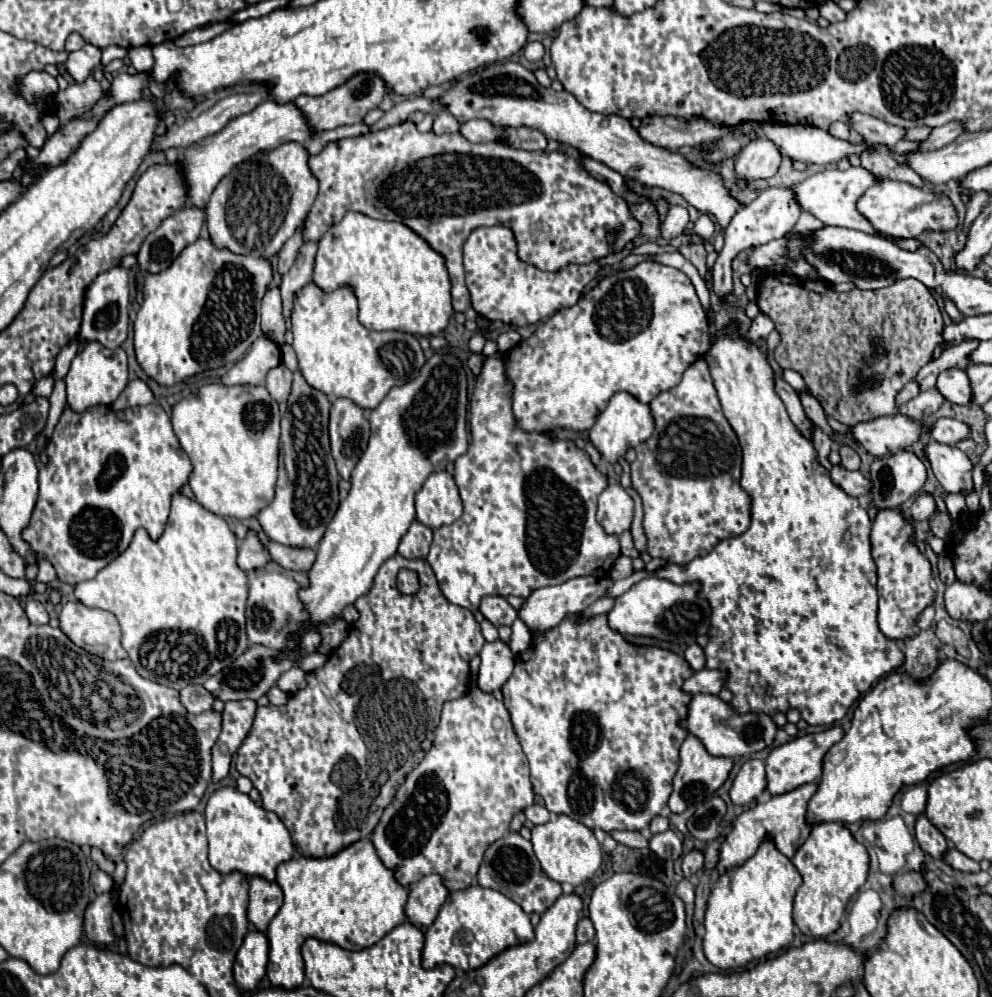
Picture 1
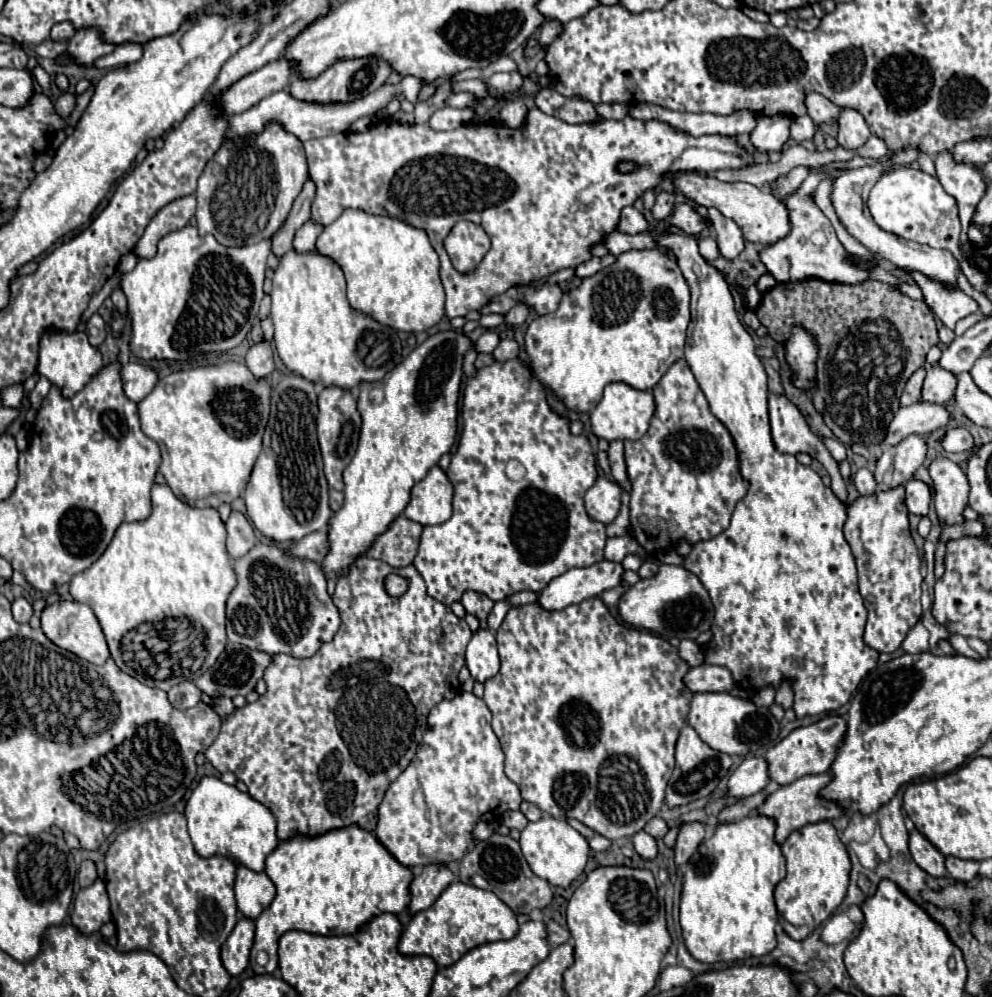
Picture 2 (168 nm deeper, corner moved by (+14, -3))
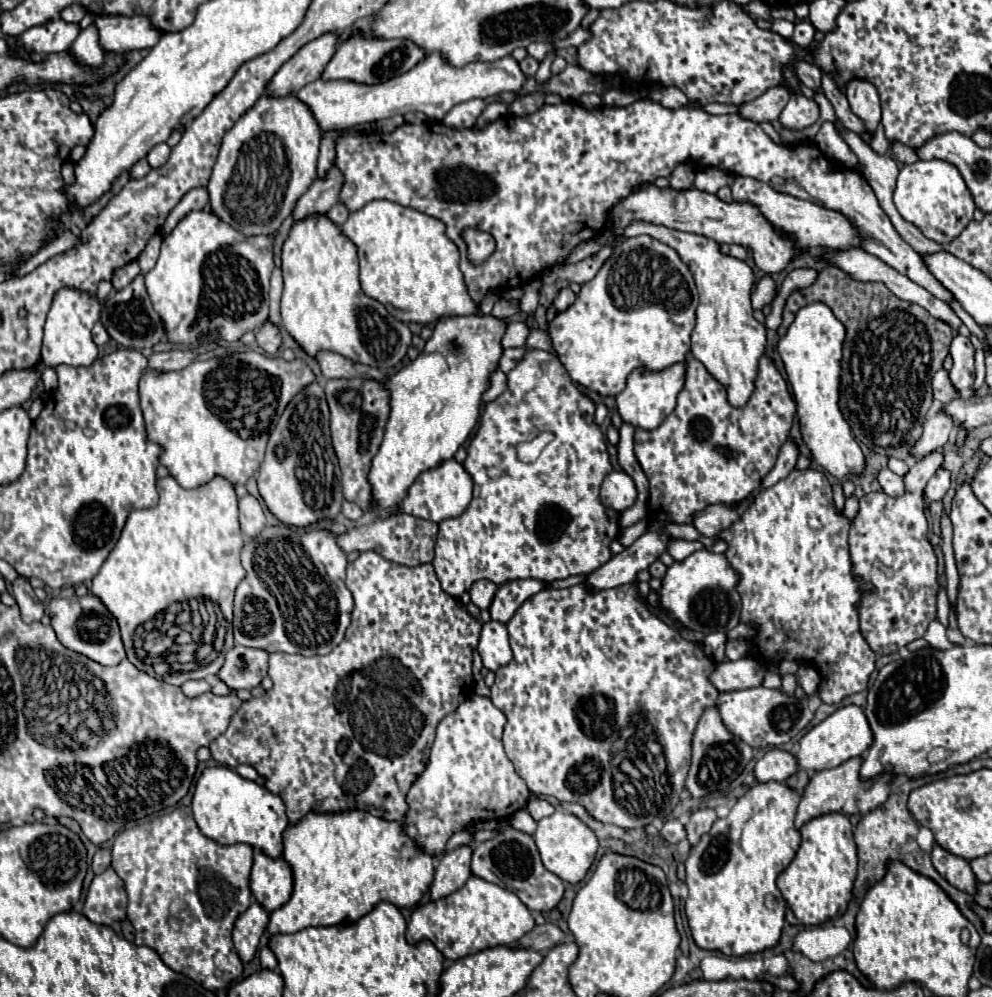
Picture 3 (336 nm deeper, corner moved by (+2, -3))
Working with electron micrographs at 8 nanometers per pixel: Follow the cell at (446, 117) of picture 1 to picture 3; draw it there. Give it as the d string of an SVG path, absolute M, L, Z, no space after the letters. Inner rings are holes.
M474 98L470 102L462 102L458 106L454 106L454 110L450 110L450 114L446 114L446 118L442 120L446 126L450 128L472 128L476 118L482 114L482 110L486 108L486 102L480 98Z

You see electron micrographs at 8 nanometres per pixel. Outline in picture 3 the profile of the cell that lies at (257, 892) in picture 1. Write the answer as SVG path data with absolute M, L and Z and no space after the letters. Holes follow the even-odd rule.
M256 850L250 890L268 912L284 906L292 894L292 870L288 862L284 858L270 858Z

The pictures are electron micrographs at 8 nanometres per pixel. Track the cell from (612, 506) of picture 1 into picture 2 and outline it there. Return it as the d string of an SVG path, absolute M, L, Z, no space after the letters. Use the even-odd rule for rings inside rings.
M598 478L586 492L586 512L592 520L610 524L620 512L620 486L608 478Z

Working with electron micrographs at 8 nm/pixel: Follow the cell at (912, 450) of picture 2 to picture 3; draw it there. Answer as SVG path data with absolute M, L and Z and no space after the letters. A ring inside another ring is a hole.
M942 408L934 414L928 416L928 420L924 422L924 432L922 438L914 444L912 448L912 456L914 458L922 458L926 454L930 454L936 448L942 448L948 442L950 432L956 428L954 418L950 418Z

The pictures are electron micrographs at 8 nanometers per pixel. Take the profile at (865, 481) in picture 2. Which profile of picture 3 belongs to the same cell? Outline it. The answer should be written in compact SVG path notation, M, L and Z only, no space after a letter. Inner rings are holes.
M882 470L882 472L878 474L878 482L882 484L882 490L884 490L888 496L902 496L902 494L906 492L902 476L894 474L892 470Z

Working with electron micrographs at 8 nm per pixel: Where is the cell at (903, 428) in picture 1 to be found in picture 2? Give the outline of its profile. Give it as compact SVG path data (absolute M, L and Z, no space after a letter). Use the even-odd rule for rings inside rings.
M918 402L914 406L904 406L898 410L898 414L894 414L882 444L896 446L898 442L902 442L902 438L908 438L910 434L918 434L924 438L940 426L948 424L948 420L948 410L938 404Z

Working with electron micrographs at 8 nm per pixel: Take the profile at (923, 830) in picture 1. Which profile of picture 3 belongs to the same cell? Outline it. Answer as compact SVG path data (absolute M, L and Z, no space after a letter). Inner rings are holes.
M938 844L932 850L932 864L934 868L958 890L968 892L968 894L976 894L976 878L974 872L970 870L970 862L950 854L948 850L940 848Z

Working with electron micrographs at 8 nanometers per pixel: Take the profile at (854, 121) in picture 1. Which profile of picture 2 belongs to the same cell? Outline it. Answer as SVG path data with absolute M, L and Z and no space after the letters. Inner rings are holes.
M808 94L806 96L806 108L808 108L808 116L816 124L820 124L820 126L822 124L834 124L834 122L838 122L838 114L842 112L842 108L834 106L822 94Z

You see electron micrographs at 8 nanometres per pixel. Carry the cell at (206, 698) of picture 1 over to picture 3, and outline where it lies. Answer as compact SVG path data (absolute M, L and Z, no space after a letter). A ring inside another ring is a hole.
M188 680L188 682L184 682L180 688L182 688L182 692L184 692L186 696L190 696L190 698L200 696L200 694L204 694L204 692L210 690L210 686L208 686L204 680Z

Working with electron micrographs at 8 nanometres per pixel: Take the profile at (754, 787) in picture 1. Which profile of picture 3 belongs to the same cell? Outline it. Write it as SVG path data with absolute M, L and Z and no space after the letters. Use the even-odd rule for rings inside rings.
M778 748L768 750L754 766L754 774L758 782L770 782L770 780L784 782L796 770L798 770L798 760L794 758L794 754Z

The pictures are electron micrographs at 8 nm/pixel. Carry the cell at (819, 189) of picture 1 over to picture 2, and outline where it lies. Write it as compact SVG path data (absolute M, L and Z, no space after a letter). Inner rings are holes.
M906 146L906 150L898 150L892 154L890 160L886 162L876 162L874 166L862 166L862 168L856 168L856 170L846 170L844 174L840 174L838 178L834 178L834 184L832 184L832 194L830 194L830 202L836 210L836 216L838 220L842 222L842 226L848 230L850 236L854 236L862 246L866 246L870 252L890 260L892 264L900 266L900 268L908 268L908 270L918 270L938 282L944 282L948 286L956 286L956 276L958 276L958 262L956 258L948 252L948 250L938 250L938 248L932 248L932 246L922 246L918 242L910 242L910 240L904 240L904 238L898 238L896 234L890 234L890 232L884 232L882 228L878 228L866 208L866 200L868 200L868 192L870 188L878 182L878 178L882 174L888 172L890 166L908 166L912 162L916 162L920 156L920 150L918 146Z

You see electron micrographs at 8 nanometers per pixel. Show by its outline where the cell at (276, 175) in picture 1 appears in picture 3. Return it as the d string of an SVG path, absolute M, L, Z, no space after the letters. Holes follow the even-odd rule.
M294 94L260 96L258 102L250 110L246 110L246 114L240 116L240 120L226 132L222 140L220 154L208 184L212 212L246 236L272 234L274 230L278 230L284 218L294 210L298 198L316 180L320 138L322 130L318 122L314 122L314 114L310 114L310 108L304 102L298 102Z

